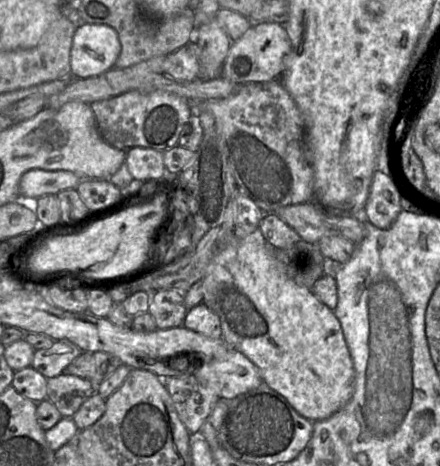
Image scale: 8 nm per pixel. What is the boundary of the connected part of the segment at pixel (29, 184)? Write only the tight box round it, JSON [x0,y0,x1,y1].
[19,169,87,202]

